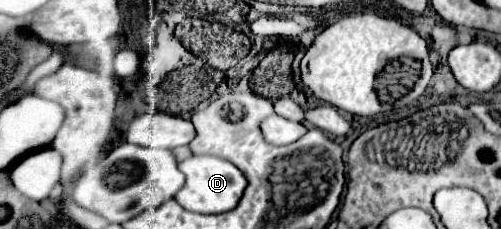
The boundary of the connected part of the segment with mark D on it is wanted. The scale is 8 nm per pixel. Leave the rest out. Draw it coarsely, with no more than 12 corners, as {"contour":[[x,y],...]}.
{"contour":[[227,159],[179,163],[181,207],[225,213],[237,207],[245,175]]}

